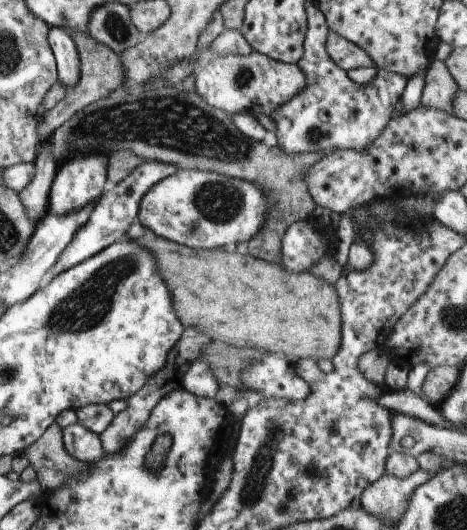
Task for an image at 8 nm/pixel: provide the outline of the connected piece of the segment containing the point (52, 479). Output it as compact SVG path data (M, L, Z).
M52 423L40 438L24 452L36 471L37 481L44 494L55 493L90 470L88 462L72 458L63 445L63 428Z

